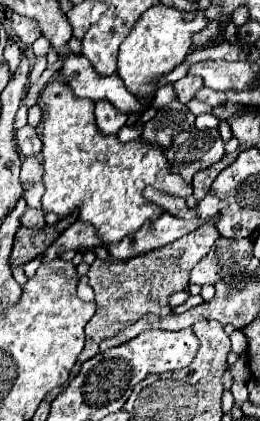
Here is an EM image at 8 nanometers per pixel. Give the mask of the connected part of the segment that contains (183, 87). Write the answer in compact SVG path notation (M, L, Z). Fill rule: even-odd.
M186 74L186 76L180 78L178 82L174 82L174 88L176 88L176 92L178 92L178 100L180 100L182 104L188 104L202 86L204 86L202 80L198 80L198 76L190 76L190 74Z

